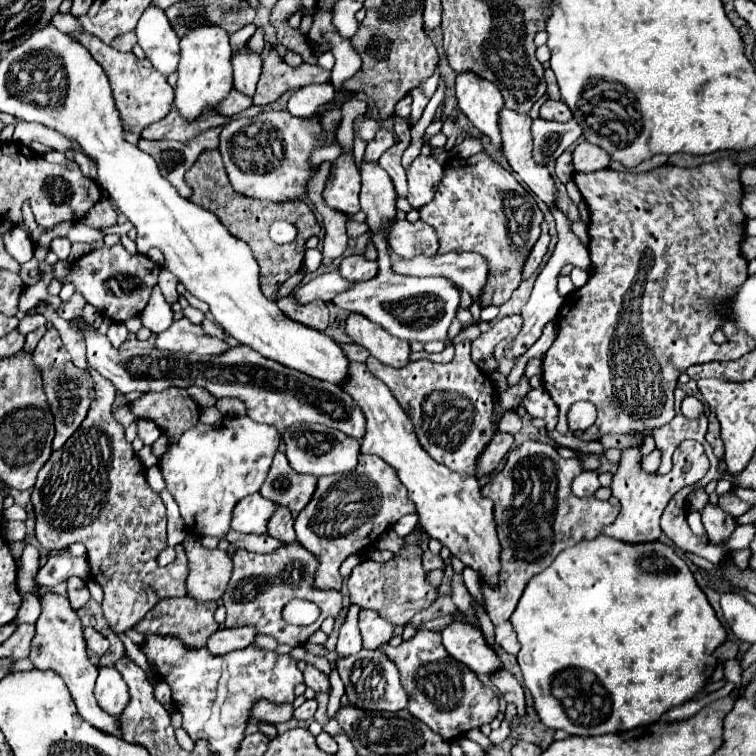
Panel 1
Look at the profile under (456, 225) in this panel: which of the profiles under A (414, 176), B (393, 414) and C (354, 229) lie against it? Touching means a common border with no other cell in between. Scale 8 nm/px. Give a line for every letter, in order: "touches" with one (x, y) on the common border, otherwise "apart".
A: touches (437, 188)
B: apart
C: apart

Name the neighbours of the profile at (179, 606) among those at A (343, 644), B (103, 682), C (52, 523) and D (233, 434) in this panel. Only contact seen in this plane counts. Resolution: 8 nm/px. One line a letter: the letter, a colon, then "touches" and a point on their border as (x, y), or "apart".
A: apart
B: apart
C: touches (155, 604)
D: apart

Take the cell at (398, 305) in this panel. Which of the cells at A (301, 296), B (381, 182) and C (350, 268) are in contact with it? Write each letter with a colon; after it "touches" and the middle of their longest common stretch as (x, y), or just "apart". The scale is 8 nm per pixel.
A: touches (339, 292)
B: touches (379, 230)
C: touches (371, 278)

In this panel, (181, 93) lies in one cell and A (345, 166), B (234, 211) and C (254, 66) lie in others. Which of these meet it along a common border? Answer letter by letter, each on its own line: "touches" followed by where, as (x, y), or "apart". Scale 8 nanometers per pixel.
A: apart
B: apart
C: touches (233, 72)

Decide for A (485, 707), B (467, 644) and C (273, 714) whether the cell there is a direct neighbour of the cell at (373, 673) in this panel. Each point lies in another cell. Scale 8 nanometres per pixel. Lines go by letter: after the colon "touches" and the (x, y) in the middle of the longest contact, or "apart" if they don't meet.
A: touches (399, 675)
B: apart
C: apart

